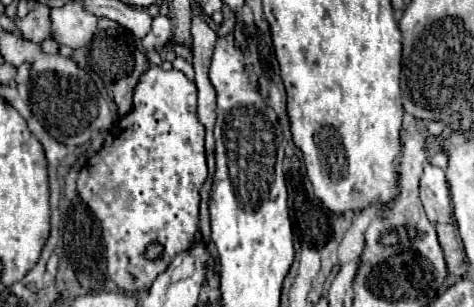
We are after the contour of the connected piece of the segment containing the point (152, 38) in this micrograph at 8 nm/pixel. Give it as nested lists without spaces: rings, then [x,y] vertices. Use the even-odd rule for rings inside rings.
[[[157,16],[155,20],[153,20],[153,28],[151,28],[151,32],[141,40],[141,46],[145,48],[145,50],[161,50],[165,44],[167,44],[167,40],[173,36],[173,30],[171,30],[171,18],[167,18],[167,16]]]

